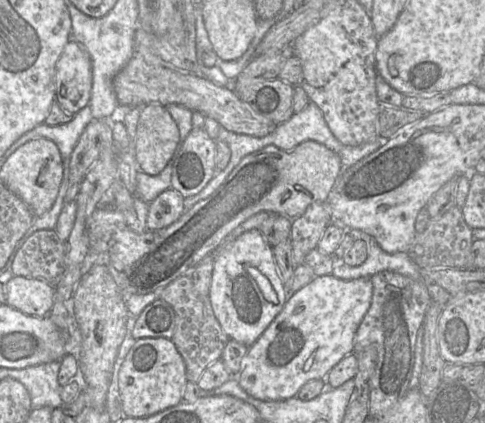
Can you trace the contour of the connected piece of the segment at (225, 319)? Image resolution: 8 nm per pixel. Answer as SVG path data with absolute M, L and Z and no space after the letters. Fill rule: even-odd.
M259 229L245 231L235 239L229 239L214 255L210 302L224 333L247 347L252 346L266 328L282 311L289 296L280 278L272 246ZM256 273L263 273L271 282L278 296L278 303L265 299L257 281Z

